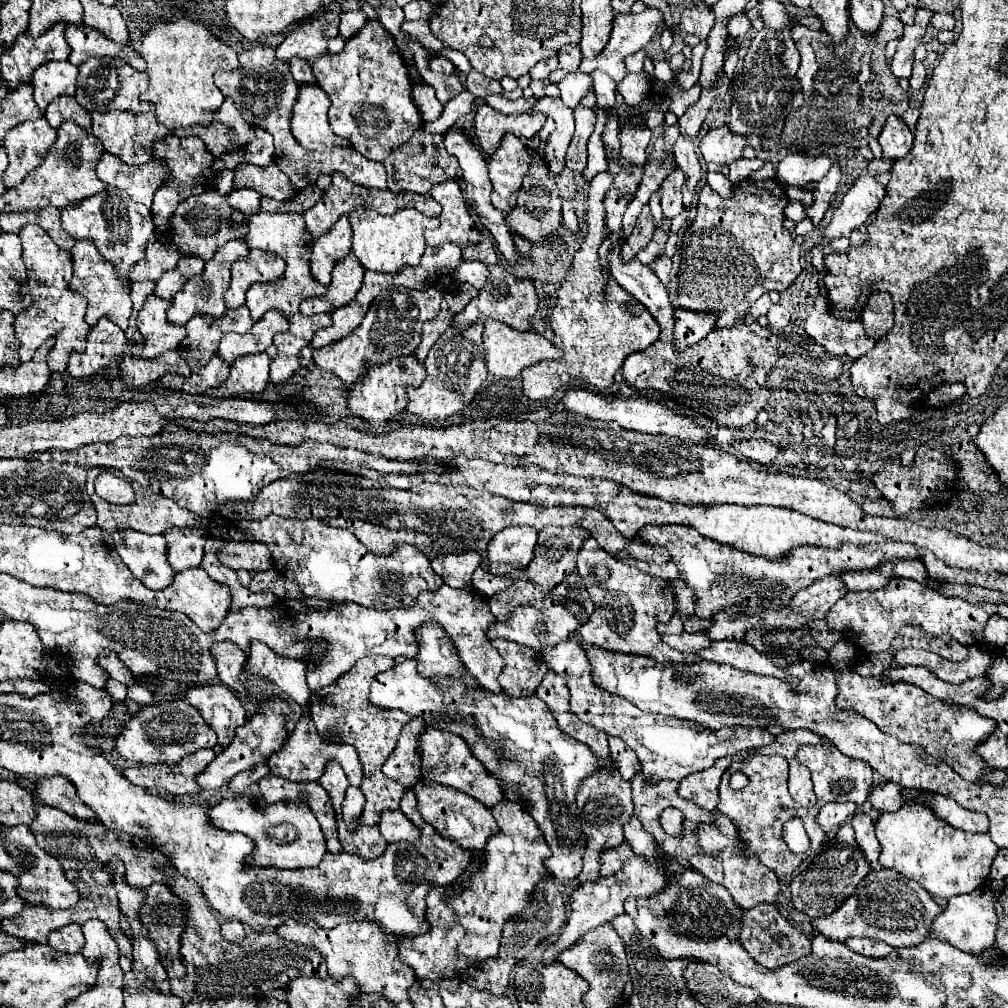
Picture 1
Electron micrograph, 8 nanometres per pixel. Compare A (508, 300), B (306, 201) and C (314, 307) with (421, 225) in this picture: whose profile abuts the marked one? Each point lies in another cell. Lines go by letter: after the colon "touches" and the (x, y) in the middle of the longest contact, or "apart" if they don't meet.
A: apart
B: apart
C: touches (358, 260)

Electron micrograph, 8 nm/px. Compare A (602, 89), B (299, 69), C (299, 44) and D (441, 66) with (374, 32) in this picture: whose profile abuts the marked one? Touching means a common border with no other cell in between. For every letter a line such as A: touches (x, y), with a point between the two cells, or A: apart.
A: apart
B: touches (313, 73)
C: touches (318, 56)
D: apart

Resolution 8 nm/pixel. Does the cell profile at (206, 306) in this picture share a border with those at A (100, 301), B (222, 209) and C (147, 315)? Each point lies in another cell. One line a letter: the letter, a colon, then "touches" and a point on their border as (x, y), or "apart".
A: apart
B: touches (223, 245)
C: touches (169, 320)

